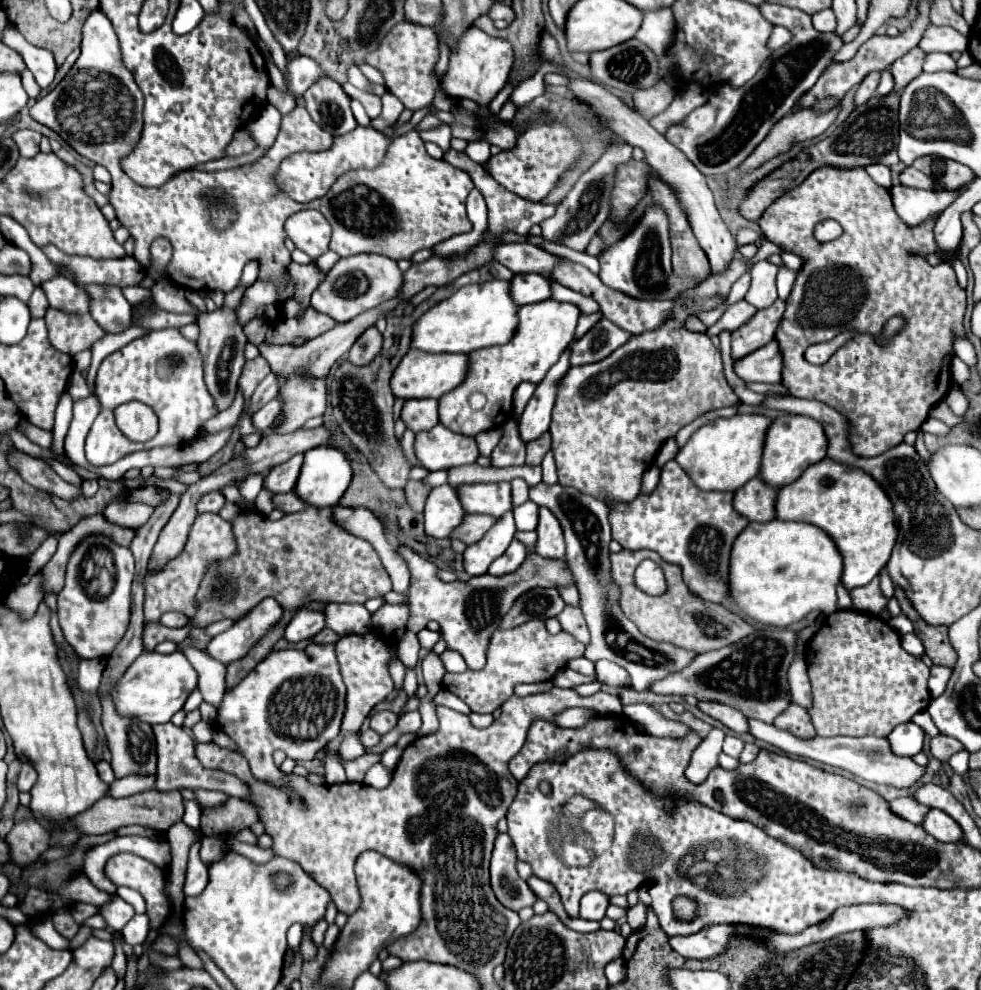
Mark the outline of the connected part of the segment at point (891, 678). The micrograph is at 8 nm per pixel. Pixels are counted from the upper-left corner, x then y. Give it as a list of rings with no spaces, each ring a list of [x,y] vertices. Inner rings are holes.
[[[836,610],[826,620],[806,644],[808,676],[812,684],[812,708],[808,714],[818,736],[888,736],[894,726],[910,722],[916,712],[926,710],[932,700],[928,690],[930,668],[902,648],[896,628],[876,614],[858,610]]]

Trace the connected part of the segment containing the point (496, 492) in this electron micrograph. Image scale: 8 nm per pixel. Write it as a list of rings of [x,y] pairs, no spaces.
[[[510,482],[494,484],[462,484],[456,486],[458,498],[462,498],[462,508],[468,514],[490,514],[502,516],[512,510],[510,502]]]

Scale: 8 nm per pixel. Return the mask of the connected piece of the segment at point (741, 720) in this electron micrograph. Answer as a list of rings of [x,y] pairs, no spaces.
[[[700,702],[698,708],[700,708],[704,714],[712,716],[714,720],[722,722],[726,728],[730,728],[730,730],[736,732],[736,734],[746,734],[746,732],[748,732],[748,718],[746,718],[742,712],[738,712],[738,710],[734,710],[734,708],[726,706],[726,704]]]

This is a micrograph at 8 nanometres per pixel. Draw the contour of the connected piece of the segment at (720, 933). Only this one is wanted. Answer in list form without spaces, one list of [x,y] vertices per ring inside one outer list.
[[[710,926],[700,930],[698,934],[692,936],[672,936],[670,946],[684,958],[694,958],[694,960],[708,960],[722,956],[728,950],[730,938],[738,934],[736,930],[728,930],[730,926]]]

